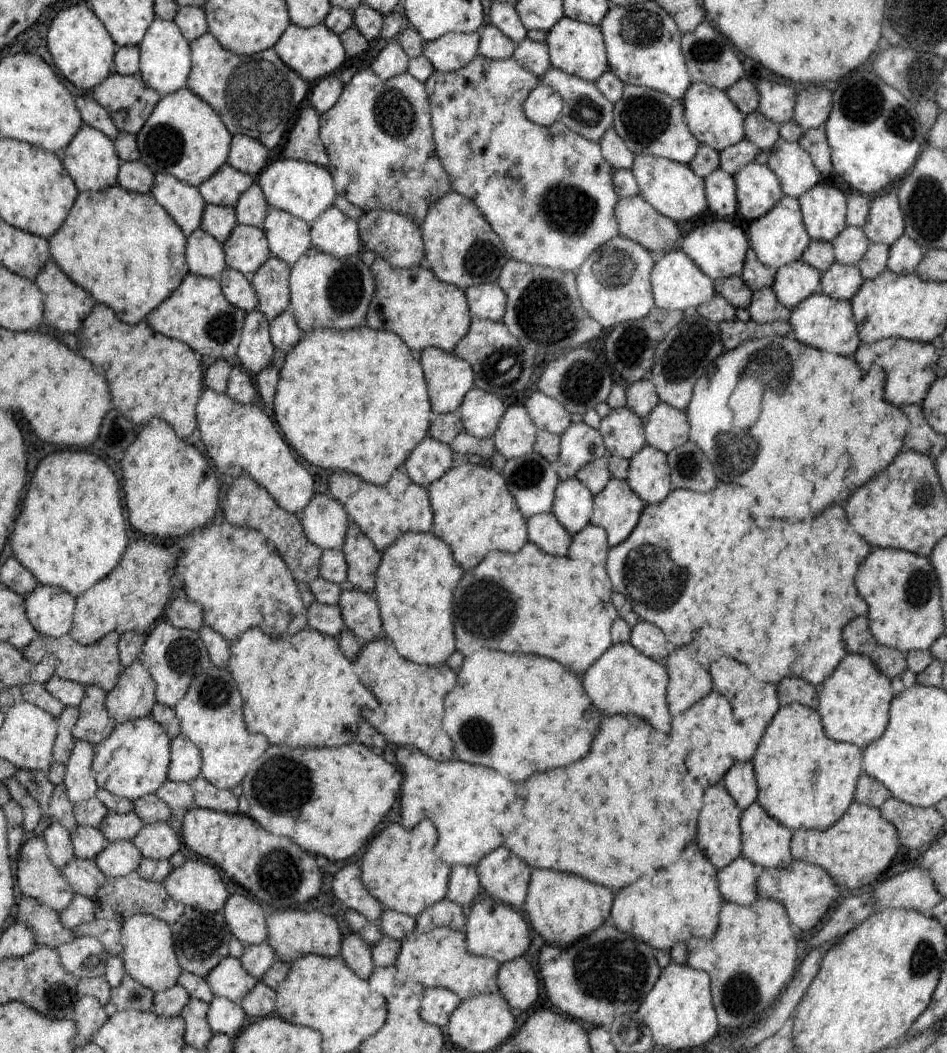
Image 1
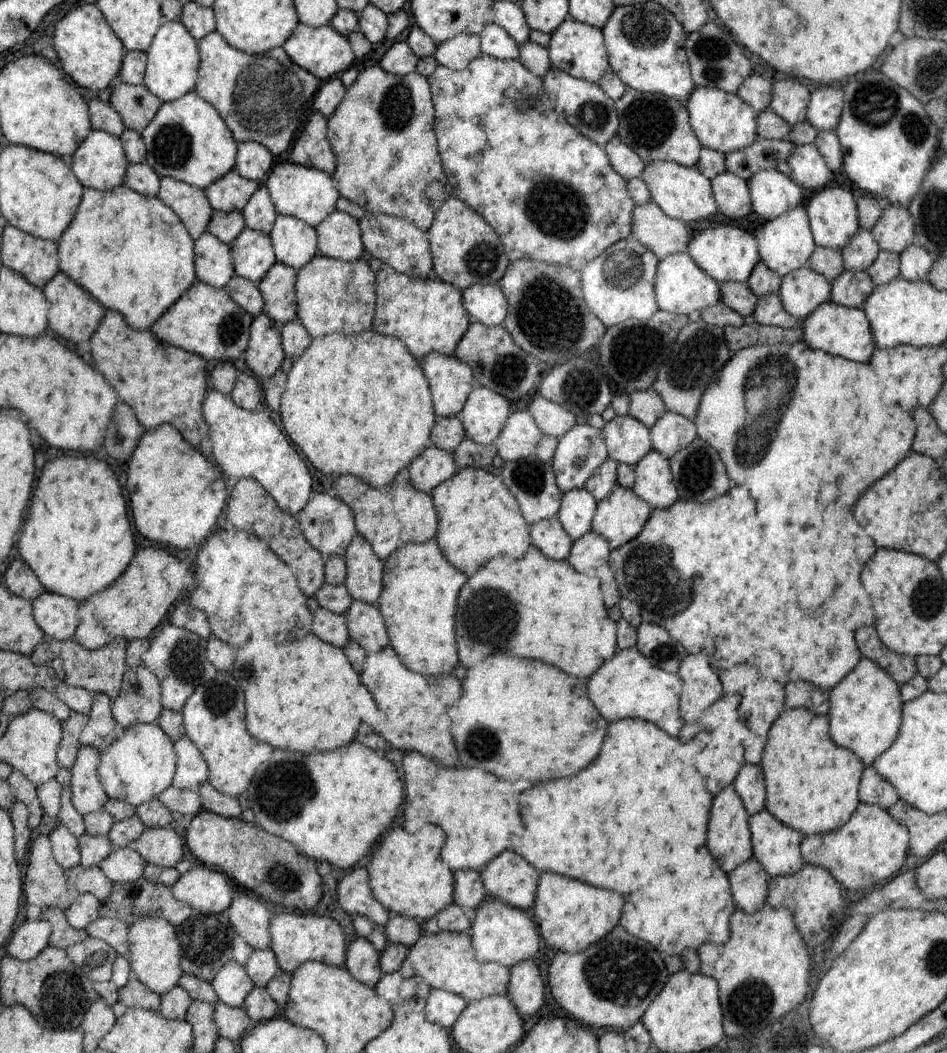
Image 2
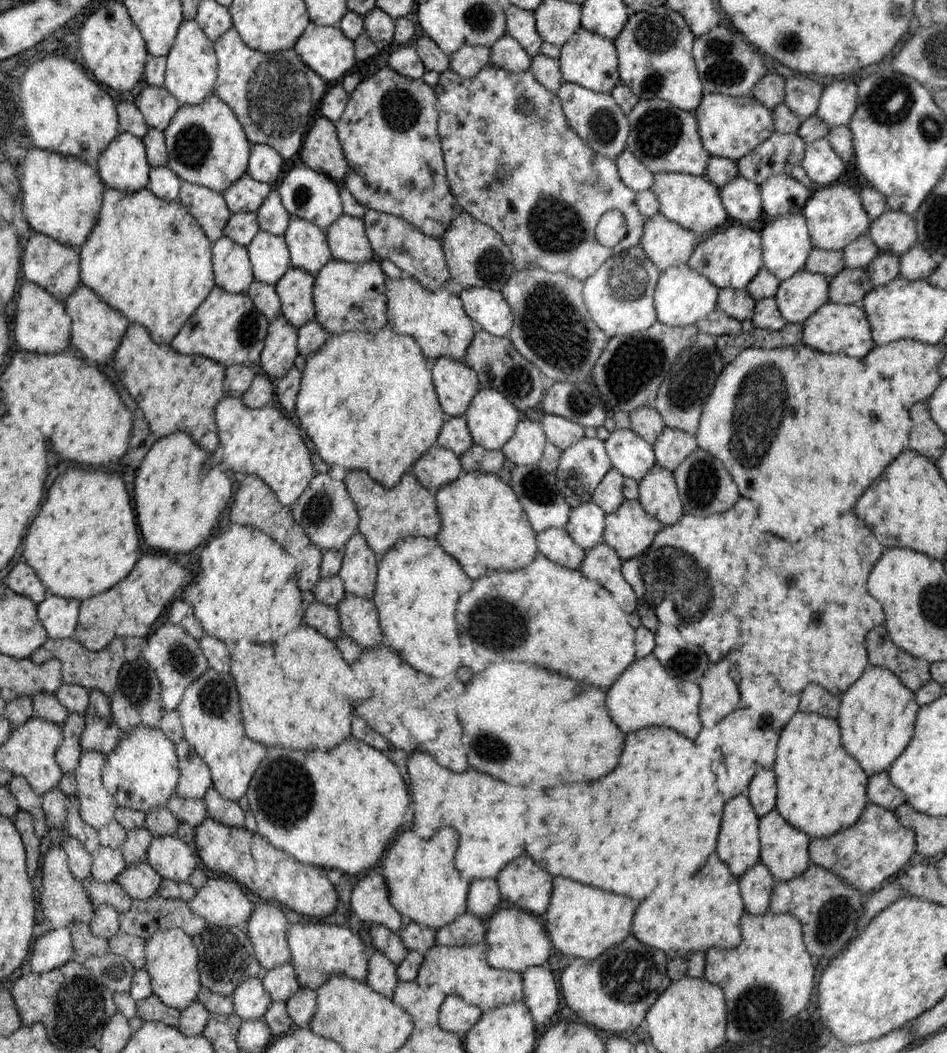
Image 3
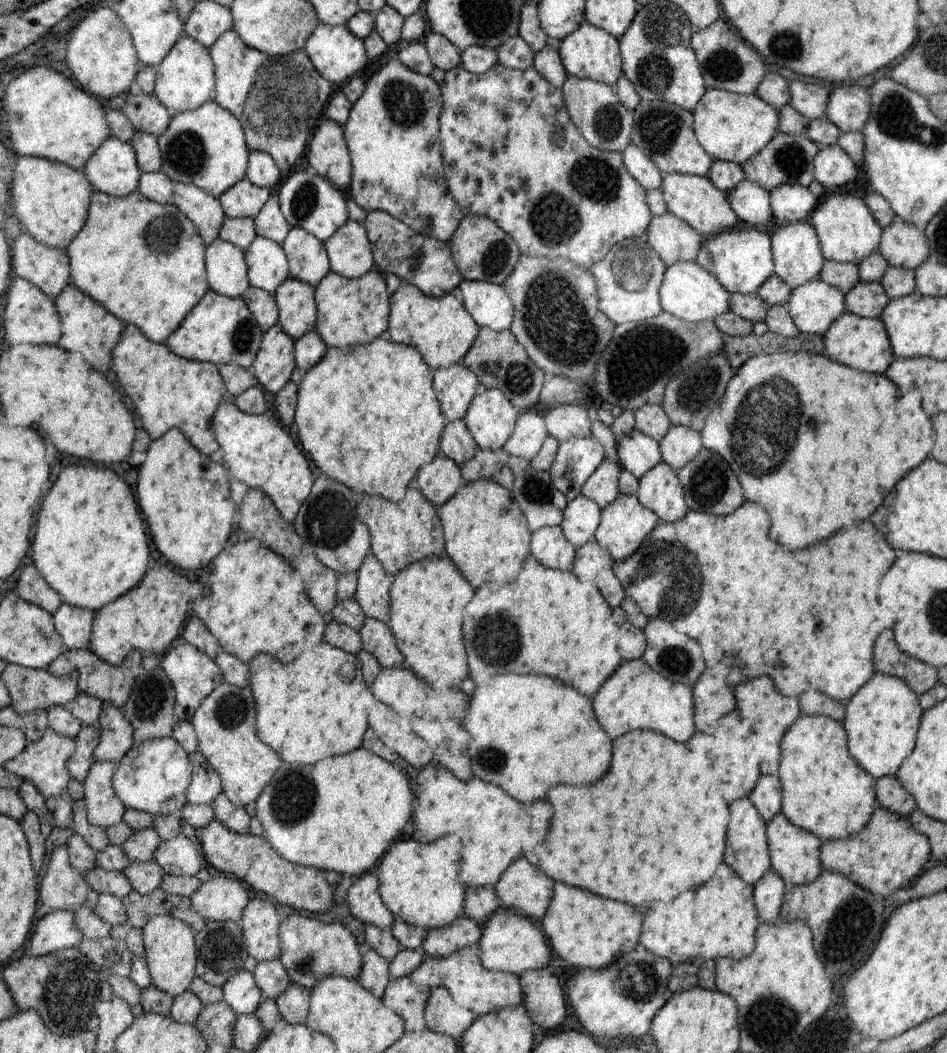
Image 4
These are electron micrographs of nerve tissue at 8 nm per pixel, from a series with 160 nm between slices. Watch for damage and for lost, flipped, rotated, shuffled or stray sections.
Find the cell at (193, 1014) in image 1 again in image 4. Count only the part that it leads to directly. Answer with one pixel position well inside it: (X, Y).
(215, 1023)

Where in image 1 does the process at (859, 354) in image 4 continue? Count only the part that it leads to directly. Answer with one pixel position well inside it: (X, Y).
(820, 321)

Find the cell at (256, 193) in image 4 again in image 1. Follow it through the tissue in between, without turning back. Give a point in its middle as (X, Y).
(227, 188)

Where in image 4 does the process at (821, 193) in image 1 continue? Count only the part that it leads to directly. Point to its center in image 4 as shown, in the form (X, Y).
(848, 233)

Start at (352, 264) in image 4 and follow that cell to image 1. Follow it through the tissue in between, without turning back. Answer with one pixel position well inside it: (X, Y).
(336, 233)

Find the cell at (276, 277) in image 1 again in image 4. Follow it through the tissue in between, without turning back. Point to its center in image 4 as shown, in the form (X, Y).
(297, 301)

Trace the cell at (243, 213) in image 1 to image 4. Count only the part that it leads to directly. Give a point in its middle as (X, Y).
(271, 224)

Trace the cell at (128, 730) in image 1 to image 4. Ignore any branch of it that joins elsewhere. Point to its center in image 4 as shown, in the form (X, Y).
(154, 777)

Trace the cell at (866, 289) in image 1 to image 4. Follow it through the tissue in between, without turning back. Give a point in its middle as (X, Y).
(918, 326)

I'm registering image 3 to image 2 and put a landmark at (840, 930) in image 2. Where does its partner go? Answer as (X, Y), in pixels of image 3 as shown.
(834, 928)

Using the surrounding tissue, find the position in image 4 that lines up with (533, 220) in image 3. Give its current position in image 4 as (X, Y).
(530, 211)

